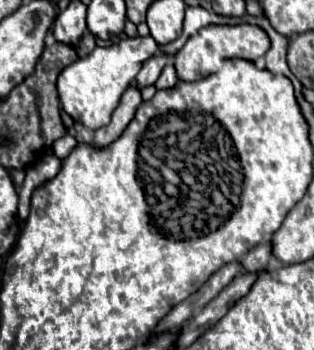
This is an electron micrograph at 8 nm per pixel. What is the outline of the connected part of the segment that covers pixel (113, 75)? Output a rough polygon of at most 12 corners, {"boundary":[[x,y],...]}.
{"boundary":[[159,44],[97,46],[57,78],[63,110],[93,130]]}

